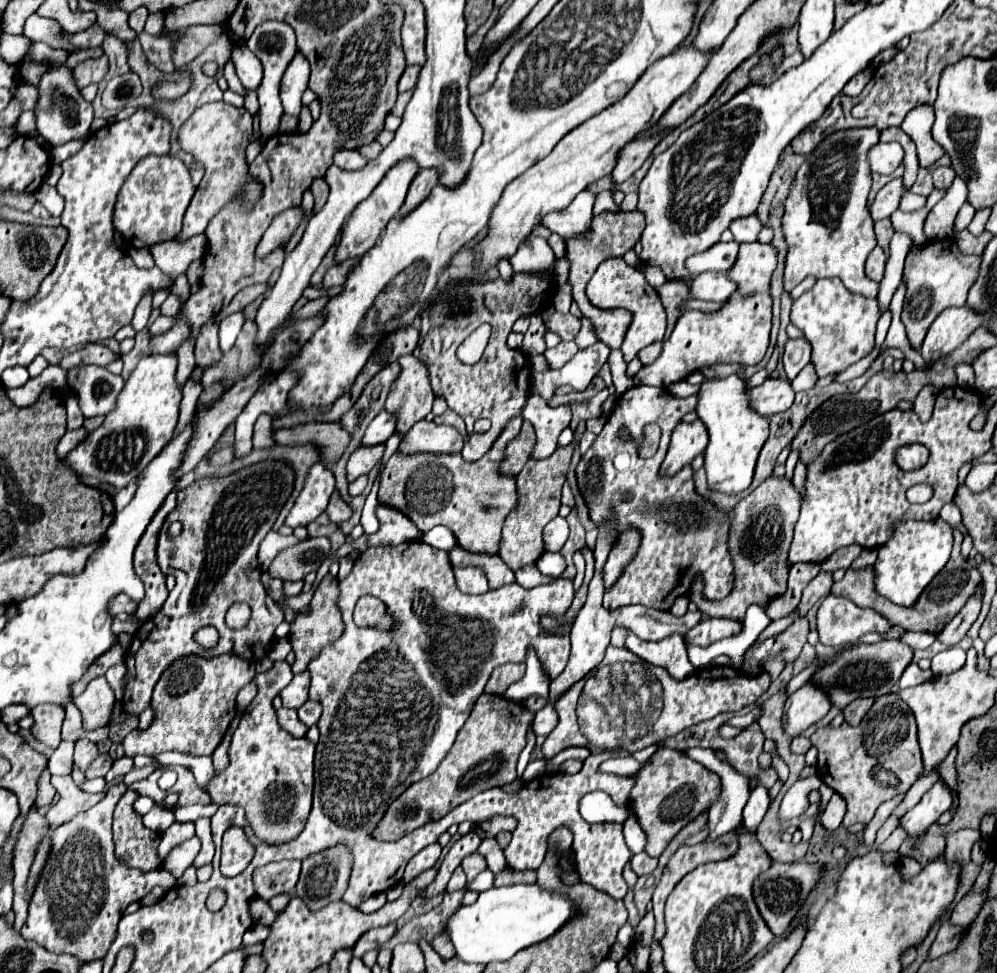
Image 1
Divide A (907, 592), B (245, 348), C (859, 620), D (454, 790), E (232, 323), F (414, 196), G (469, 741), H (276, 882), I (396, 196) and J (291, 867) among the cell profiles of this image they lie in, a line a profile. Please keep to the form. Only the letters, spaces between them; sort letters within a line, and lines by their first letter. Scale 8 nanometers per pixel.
A
B
C
D G
E
F
H J
I

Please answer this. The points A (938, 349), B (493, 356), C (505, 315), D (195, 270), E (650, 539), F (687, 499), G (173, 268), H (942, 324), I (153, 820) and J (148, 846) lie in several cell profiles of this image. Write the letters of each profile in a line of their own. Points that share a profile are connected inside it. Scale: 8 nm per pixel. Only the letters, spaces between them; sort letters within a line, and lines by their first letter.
A H
B C
D
E F
G
I
J

